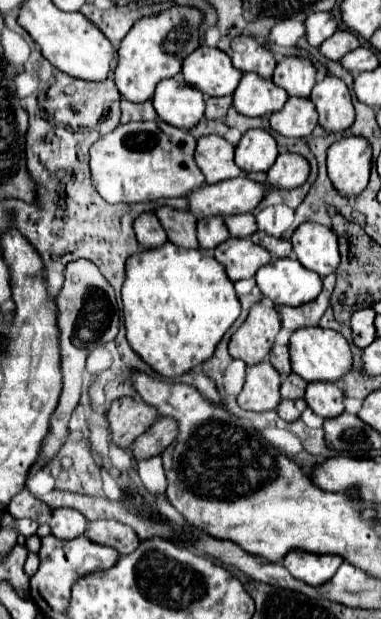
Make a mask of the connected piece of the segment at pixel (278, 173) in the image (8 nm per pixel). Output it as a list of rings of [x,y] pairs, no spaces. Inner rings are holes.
[[[281,153],[275,165],[267,171],[267,183],[275,189],[293,189],[307,181],[311,173],[311,165],[305,157],[297,153]]]

